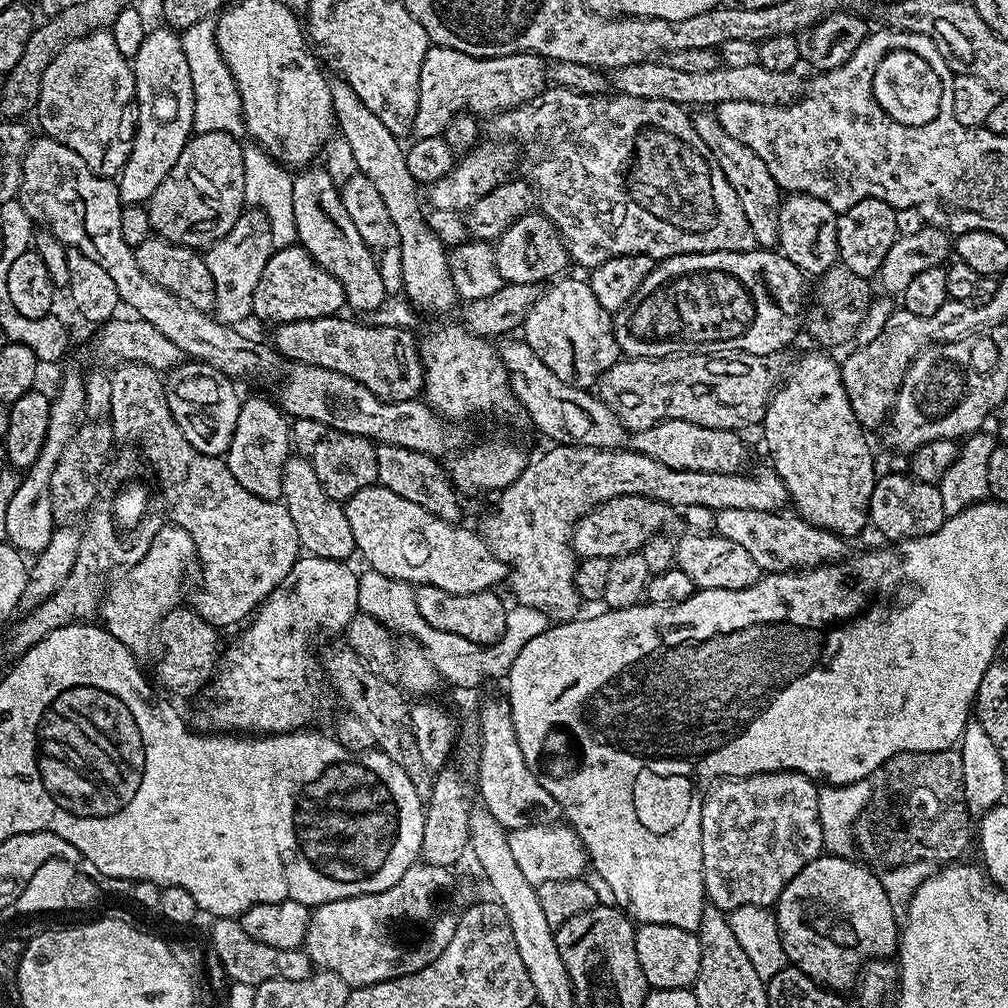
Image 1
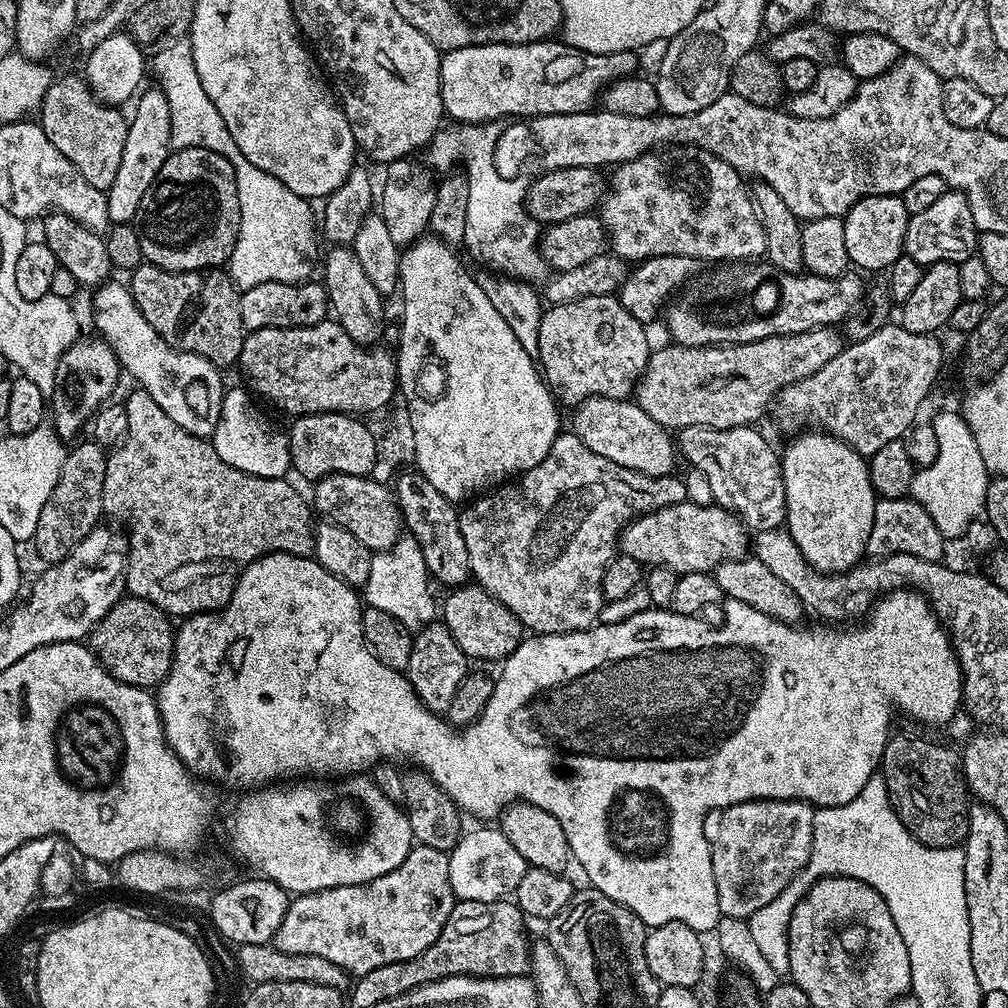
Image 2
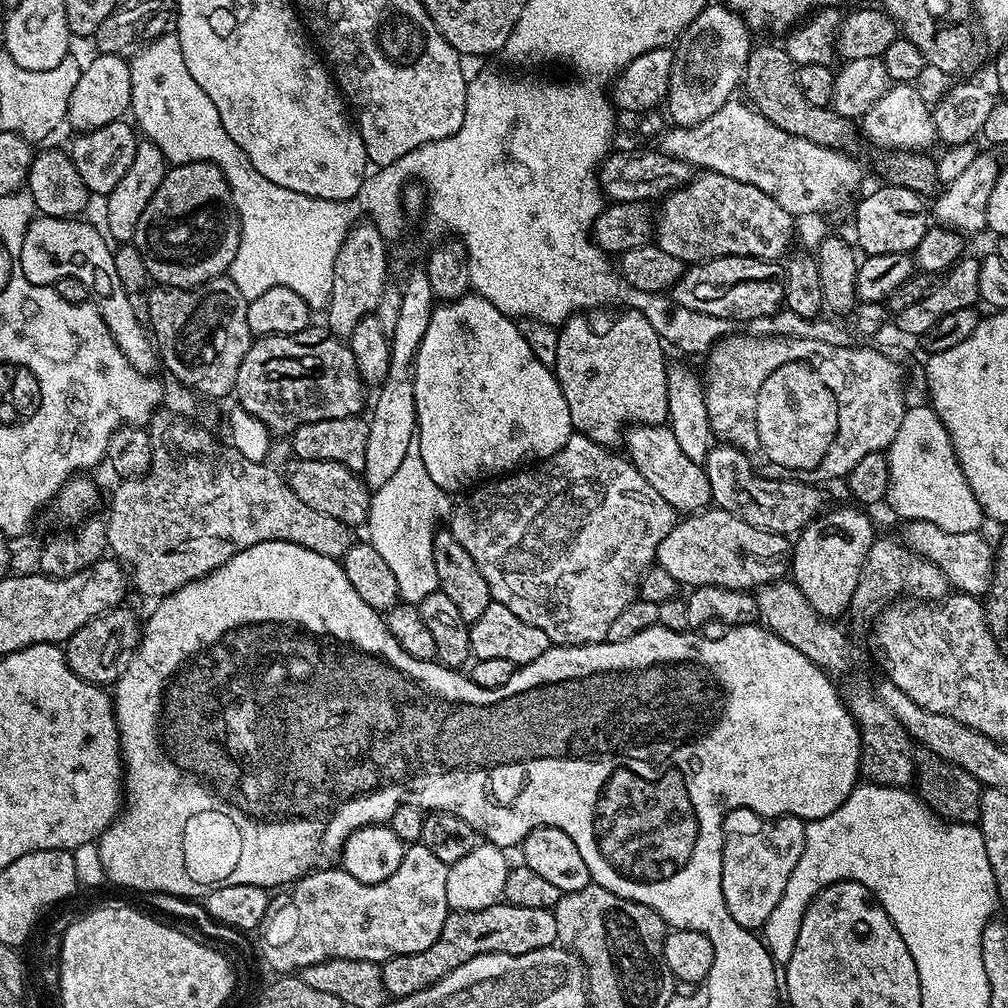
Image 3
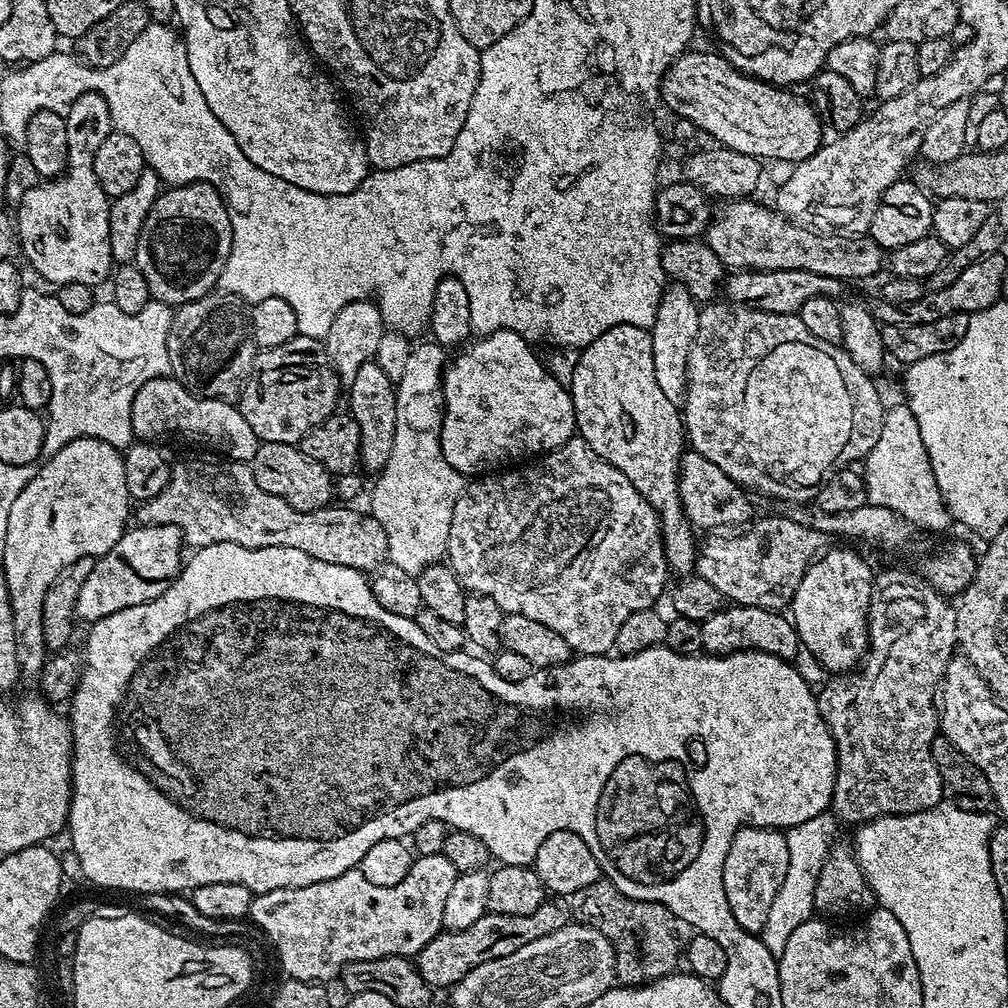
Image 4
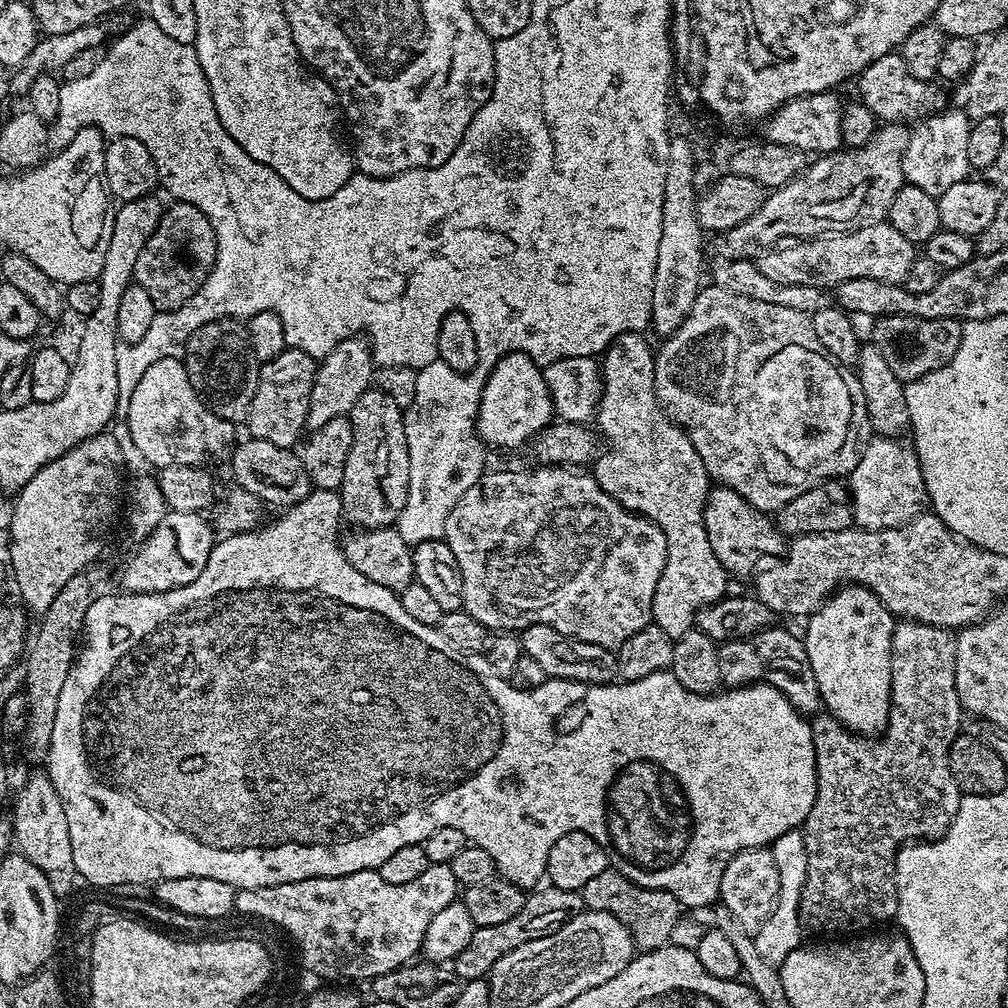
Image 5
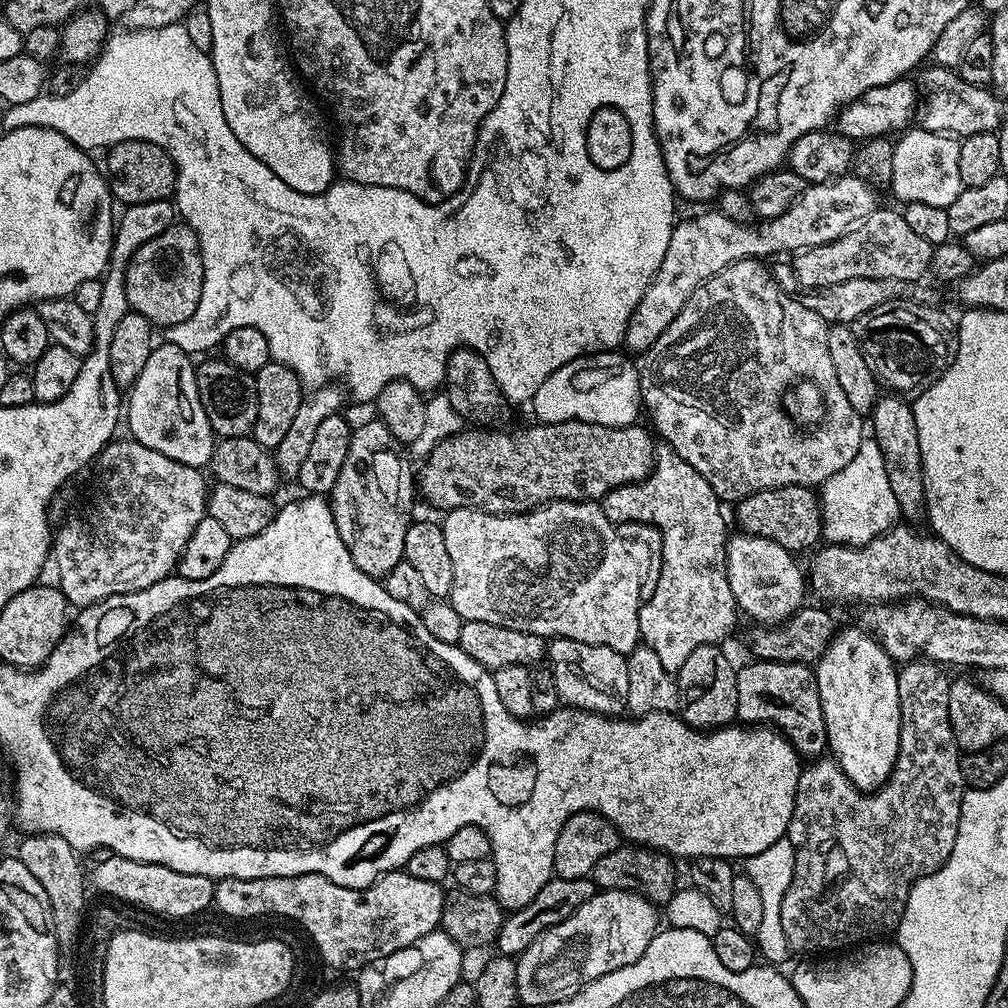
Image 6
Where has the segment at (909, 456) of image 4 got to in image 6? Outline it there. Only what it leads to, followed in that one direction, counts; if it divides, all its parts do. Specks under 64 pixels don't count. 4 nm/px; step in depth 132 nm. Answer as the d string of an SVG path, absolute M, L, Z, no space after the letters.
M865 438L858 446L858 454L838 470L829 480L825 480L818 492L820 498L820 509L824 519L823 539L828 544L851 544L859 546L868 544L871 540L878 538L883 532L889 532L891 528L897 527L901 519L898 510L898 498L890 491L890 482L886 479L886 466L882 463L882 450L878 450L878 442L871 438Z

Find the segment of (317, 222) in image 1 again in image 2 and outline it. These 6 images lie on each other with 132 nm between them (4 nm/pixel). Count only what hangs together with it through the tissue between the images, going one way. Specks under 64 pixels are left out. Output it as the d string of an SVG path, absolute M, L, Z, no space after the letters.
M332 246L328 248L328 257L324 260L324 277L322 283L328 292L328 302L331 315L336 323L354 338L354 342L365 346L372 346L384 332L384 304L385 297L374 290L374 282L370 282L370 274L362 270L362 262L352 253L351 247Z

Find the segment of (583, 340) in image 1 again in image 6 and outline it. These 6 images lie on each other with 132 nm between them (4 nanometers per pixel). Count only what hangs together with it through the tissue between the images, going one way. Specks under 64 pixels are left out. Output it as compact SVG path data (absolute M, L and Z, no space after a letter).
M657 447L656 465L644 480L636 484L618 486L602 497L602 507L606 518L618 524L650 524L660 531L662 554L658 575L655 577L656 589L640 606L640 639L642 644L658 654L659 661L668 672L679 672L682 662L690 658L690 650L707 644L720 644L732 632L736 624L738 609L736 599L730 590L728 577L728 537L730 529L724 525L724 516L720 513L722 501L715 490L677 454L673 448Z

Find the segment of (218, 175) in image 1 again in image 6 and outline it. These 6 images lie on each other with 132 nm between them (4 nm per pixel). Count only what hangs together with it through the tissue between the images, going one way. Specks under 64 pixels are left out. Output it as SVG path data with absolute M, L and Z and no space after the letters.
M171 223L132 255L124 277L131 311L142 314L160 330L186 322L198 310L198 298L202 298L204 267L198 234L188 224Z

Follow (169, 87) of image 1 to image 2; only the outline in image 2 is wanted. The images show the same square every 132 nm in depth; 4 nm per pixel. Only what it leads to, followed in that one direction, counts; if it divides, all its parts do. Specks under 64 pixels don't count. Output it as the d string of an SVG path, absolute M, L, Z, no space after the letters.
M145 87L135 104L136 113L128 120L126 146L122 149L118 175L114 177L114 186L110 186L106 193L108 218L112 224L132 224L135 221L140 213L142 198L146 198L146 190L150 190L154 178L158 178L158 170L162 170L162 162L166 162L168 153L173 151L170 102L166 102L166 94L159 87Z

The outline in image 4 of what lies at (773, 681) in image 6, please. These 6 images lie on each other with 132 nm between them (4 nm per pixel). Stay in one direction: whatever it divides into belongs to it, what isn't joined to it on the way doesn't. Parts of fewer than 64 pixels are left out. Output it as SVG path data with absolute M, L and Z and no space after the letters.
M737 604L719 608L710 618L700 621L702 649L710 656L728 656L732 652L765 652L789 662L801 655L802 645L791 619L783 611Z

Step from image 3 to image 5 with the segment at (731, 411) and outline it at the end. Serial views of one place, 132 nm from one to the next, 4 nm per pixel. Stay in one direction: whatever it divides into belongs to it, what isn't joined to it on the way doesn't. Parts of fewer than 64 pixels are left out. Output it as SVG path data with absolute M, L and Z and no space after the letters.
M715 286L701 287L697 297L694 298L694 304L690 307L690 312L685 318L685 321L678 326L675 333L667 337L663 341L664 345L661 348L655 349L654 355L656 361L654 362L654 386L656 387L656 396L660 400L660 405L664 407L665 412L672 417L672 420L682 431L690 438L690 442L694 446L694 450L698 450L698 458L702 458L702 462L706 466L709 477L717 485L734 490L738 494L742 494L742 498L746 498L746 502L750 502L750 506L754 506L760 512L765 514L775 514L779 512L782 506L786 506L786 502L790 502L790 498L794 498L796 495L790 490L790 488L782 488L782 486L770 486L770 482L766 480L764 474L760 474L760 466L758 466L758 458L760 458L760 452L758 452L758 442L754 440L754 434L750 434L748 438L740 438L740 422L746 422L746 420L740 420L740 418L750 418L750 416L742 416L746 414L746 408L740 408L748 402L748 398L756 398L756 382L758 382L758 376L760 372L764 370L764 366L774 358L778 356L780 352L788 350L788 348L802 348L806 352L820 352L824 349L822 342L818 342L818 334L814 334L814 326L811 319L805 313L798 310L790 310L790 306L774 306L774 302L754 302L754 298L746 298L742 294L734 294L730 290L725 288L717 288Z

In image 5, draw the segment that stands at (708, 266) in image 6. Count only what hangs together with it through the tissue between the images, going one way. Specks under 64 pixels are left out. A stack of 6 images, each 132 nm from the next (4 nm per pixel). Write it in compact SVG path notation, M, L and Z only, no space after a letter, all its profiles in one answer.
M888 122L877 127L870 142L866 142L861 148L829 152L813 159L789 184L769 191L760 209L750 219L719 237L720 248L724 251L721 253L730 260L743 260L755 257L761 250L780 240L850 232L853 228L861 228L864 224L879 221L887 213L890 202L894 202L894 194L898 194L898 190L906 182L902 174L902 154L906 154L908 134L909 129L903 123Z

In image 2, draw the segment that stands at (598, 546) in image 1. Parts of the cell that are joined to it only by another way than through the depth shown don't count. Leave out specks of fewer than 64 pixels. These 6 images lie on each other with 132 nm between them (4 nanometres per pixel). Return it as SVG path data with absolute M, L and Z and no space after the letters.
M689 502L645 512L624 525L618 548L641 566L669 568L678 574L711 573L722 562L743 560L750 552L750 536L740 517L719 506L694 505Z

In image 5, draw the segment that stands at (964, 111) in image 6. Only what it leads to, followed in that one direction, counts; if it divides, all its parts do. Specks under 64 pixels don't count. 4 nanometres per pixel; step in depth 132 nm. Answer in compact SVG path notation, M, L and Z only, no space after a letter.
M899 51L887 52L882 58L870 62L870 66L861 70L855 84L857 90L860 91L859 103L865 104L880 122L899 120L916 122L923 117L943 112L946 108L944 92L939 88L941 85L930 80L914 78L914 74L908 72L906 62L900 56Z

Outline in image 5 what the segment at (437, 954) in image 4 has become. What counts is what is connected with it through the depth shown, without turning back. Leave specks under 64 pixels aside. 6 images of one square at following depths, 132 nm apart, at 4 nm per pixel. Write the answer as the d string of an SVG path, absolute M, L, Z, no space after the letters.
M544 886L533 891L525 899L522 910L514 914L514 918L509 918L507 922L502 922L498 926L473 927L470 942L466 942L462 954L458 954L454 961L456 972L461 976L459 979L464 982L485 979L498 962L498 958L506 958L506 954L510 954L526 942L537 940L540 936L549 936L551 932L556 932L562 926L566 926L566 922L570 922L583 911L585 911L584 898L579 891L571 892L551 886Z

